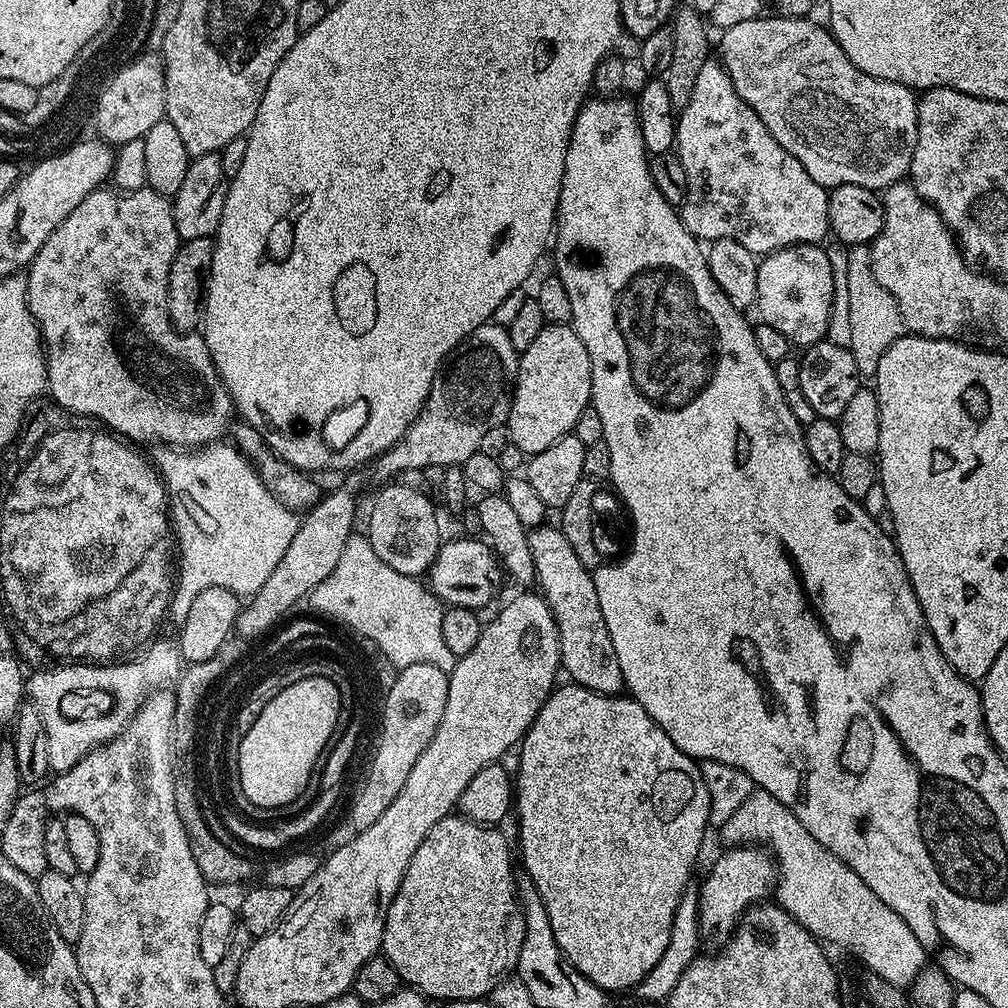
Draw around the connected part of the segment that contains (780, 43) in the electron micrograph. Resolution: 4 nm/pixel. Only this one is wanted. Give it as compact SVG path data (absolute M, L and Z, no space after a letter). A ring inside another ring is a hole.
M761 14L752 19L741 18L737 24L723 29L722 36L724 37L720 40L719 63L723 64L725 70L730 74L730 78L734 82L734 90L738 90L738 98L742 98L742 102L750 105L754 114L758 114L758 118L762 118L762 126L766 126L766 130L770 130L770 134L774 134L774 138L778 138L780 145L790 154L794 154L794 158L798 158L798 162L802 162L802 166L806 166L806 174L810 174L810 178L814 178L814 182L818 182L823 188L831 190L843 184L857 184L873 190L883 190L892 184L901 183L911 173L914 148L918 142L917 93L913 89L907 88L905 84L879 80L858 70L858 66L854 66L854 62L850 62L850 58L846 58L842 46L838 46L831 31L823 23L820 24L815 24L812 18L779 14L773 14L773 16Z

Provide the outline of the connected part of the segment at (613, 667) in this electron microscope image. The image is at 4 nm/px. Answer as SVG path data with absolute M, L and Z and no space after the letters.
M541 526L533 528L528 533L530 554L534 554L535 583L540 584L539 591L548 601L550 610L554 614L554 622L558 626L560 639L560 662L563 671L568 672L567 679L573 684L580 684L583 688L594 690L598 694L619 696L625 691L622 669L618 666L618 654L614 654L614 642L610 642L610 630L606 630L606 618L602 618L602 606L598 606L598 590L594 590L592 572L582 566L578 554L566 542L566 534L562 534L559 527Z

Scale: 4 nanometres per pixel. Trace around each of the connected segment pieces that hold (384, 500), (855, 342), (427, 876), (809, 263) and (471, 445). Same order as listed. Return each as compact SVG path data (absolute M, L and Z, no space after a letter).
M399 482L381 487L372 504L372 513L368 516L366 535L374 546L374 554L386 562L398 574L423 577L431 569L440 552L442 543L442 524L436 521L436 508L427 499L425 493L410 490Z
M854 244L848 248L846 258L846 286L850 290L850 342L849 350L854 354L861 377L872 378L876 367L886 354L888 347L905 335L904 319L895 298L874 278L872 269L872 249L866 244Z
M459 814L444 816L442 822L422 838L422 846L414 850L414 858L410 858L410 866L406 866L398 894L394 902L390 902L382 955L394 970L398 970L407 987L416 989L429 1001L487 997L502 977L516 967L526 926L518 895L518 876L512 873L514 852L508 849L508 840L500 831L499 827L475 824Z
M797 244L777 252L769 252L758 263L758 294L754 305L760 311L759 319L763 323L777 327L786 334L793 345L807 346L817 344L828 334L830 310L834 302L834 270L830 270L830 258L820 244Z
M489 322L478 326L478 330L467 333L464 340L452 355L444 361L439 374L434 378L430 394L418 414L418 418L406 430L406 434L388 452L383 452L371 463L371 483L384 486L395 481L402 470L446 469L452 465L463 466L474 453L481 451L484 439L491 434L492 428L503 429L508 423L512 409L512 391L516 389L516 375L520 357L510 342L510 334L503 323Z

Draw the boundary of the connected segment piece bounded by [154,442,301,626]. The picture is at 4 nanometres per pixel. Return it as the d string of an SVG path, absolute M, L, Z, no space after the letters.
M213 442L205 444L199 449L198 454L193 454L188 450L181 450L171 446L157 447L156 456L154 455L154 464L158 469L164 487L168 493L168 502L170 505L170 520L174 525L174 540L178 545L178 583L175 585L173 598L169 604L168 618L174 622L173 625L179 626L184 624L190 607L194 604L194 599L198 598L198 594L207 588L221 588L222 590L230 590L234 595L241 598L252 598L264 582L270 577L274 568L281 561L283 554L290 547L290 542L294 539L294 534L298 530L301 521L298 519L297 513L291 511L285 504L278 502L278 498L274 498L274 494L262 482L262 478L256 469L252 467L251 462L241 455L240 449L231 443Z

